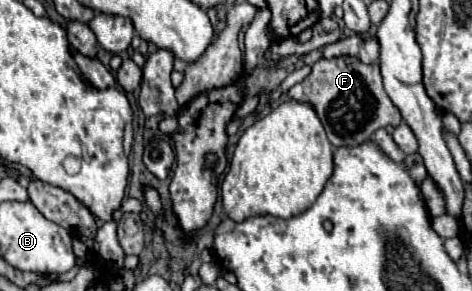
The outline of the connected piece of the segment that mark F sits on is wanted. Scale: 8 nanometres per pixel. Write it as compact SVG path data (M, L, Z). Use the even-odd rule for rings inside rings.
M332 58L318 60L312 66L310 76L294 84L288 90L288 96L296 102L306 102L318 114L328 140L334 148L340 146L360 146L372 140L374 132L386 126L396 128L402 122L398 108L392 104L388 94L382 88L382 76L378 64L362 64L358 58Z

